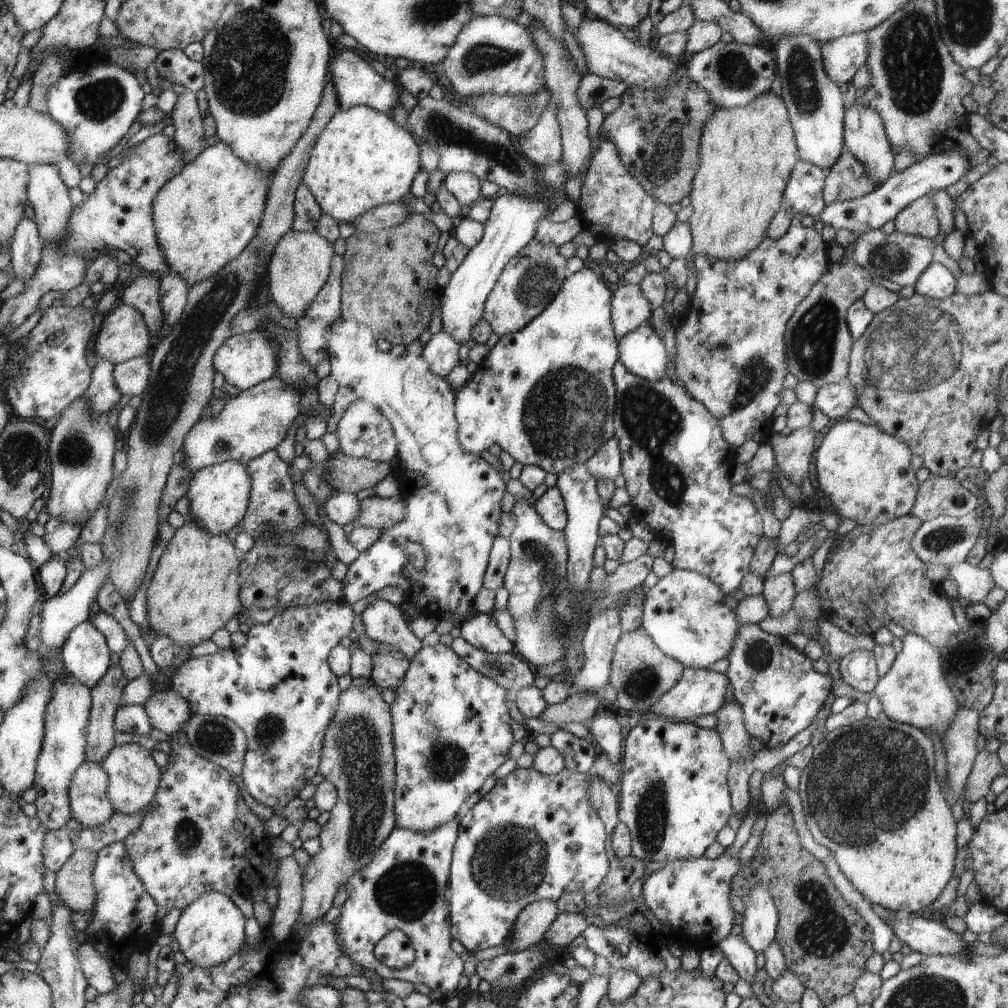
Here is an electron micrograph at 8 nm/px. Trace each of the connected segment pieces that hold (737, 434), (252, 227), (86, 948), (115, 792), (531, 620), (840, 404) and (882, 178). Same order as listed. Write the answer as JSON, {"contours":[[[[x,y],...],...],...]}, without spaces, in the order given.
{"contours":[[[[785,208],[792,216],[788,232],[778,240],[764,240],[740,260],[714,260],[704,254],[695,254],[694,268],[697,279],[696,292],[686,313],[685,322],[675,327],[676,347],[672,363],[674,380],[701,402],[720,423],[724,440],[737,449],[746,440],[760,444],[769,439],[772,414],[781,404],[784,378],[789,373],[785,355],[784,332],[790,316],[806,298],[812,286],[824,276],[829,261],[827,244],[814,227],[802,226],[803,215],[792,208]]],[[[221,141],[208,146],[192,162],[185,164],[180,174],[164,184],[159,191],[160,196],[155,197],[156,208],[152,208],[152,216],[156,216],[156,232],[160,232],[160,248],[164,248],[164,256],[168,256],[170,271],[194,286],[232,263],[247,249],[259,231],[272,177],[270,172],[244,162],[240,156],[236,156],[230,145]]],[[[85,942],[77,948],[78,964],[80,964],[88,984],[96,988],[99,994],[112,992],[117,984],[109,962],[100,956],[92,944]]],[[[138,743],[115,745],[107,758],[101,762],[109,776],[109,796],[116,812],[135,815],[155,802],[159,783],[162,781],[162,769],[152,759],[151,751]]],[[[516,501],[511,513],[516,518],[516,528],[512,530],[512,534],[509,536],[511,559],[504,575],[503,586],[508,590],[507,608],[514,618],[514,626],[516,626],[515,653],[536,668],[548,666],[557,660],[563,660],[567,648],[579,634],[581,625],[584,625],[585,622],[589,623],[593,616],[614,607],[624,595],[644,585],[644,579],[652,570],[654,557],[646,553],[636,560],[620,563],[616,570],[605,576],[605,587],[602,594],[597,593],[588,582],[588,587],[576,596],[577,588],[573,587],[573,584],[567,581],[565,576],[567,571],[567,542],[564,531],[552,530],[540,518],[534,504],[530,504],[528,501]]],[[[846,380],[840,383],[830,383],[815,390],[813,408],[818,408],[832,418],[840,420],[854,406],[857,406],[855,390]]],[[[855,103],[844,112],[843,120],[843,142],[845,149],[849,151],[866,170],[866,174],[881,185],[886,182],[895,172],[894,154],[892,153],[891,143],[886,137],[883,122],[876,110]]]]}

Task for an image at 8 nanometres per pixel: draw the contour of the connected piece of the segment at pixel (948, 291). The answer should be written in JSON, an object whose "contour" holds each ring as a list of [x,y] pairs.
{"contour":[[[934,261],[915,283],[915,293],[930,299],[945,300],[956,293],[957,278],[943,266]]]}

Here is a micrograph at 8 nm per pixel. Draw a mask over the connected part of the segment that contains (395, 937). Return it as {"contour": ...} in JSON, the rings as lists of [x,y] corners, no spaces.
{"contour":[[[401,930],[384,935],[375,944],[374,953],[384,965],[391,969],[406,968],[415,959],[415,947],[407,933]]]}

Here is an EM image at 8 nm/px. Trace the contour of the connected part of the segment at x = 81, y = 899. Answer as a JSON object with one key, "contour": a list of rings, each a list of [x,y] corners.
{"contour":[[[75,849],[62,869],[56,872],[56,894],[72,912],[88,912],[98,900],[94,883],[97,859],[97,852]]]}

